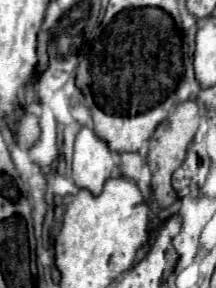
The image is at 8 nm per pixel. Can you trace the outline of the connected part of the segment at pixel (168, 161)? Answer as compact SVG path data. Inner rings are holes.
M184 100L176 106L174 112L170 112L170 116L158 126L158 130L154 132L152 140L150 140L150 148L148 148L148 166L150 166L150 172L152 172L152 190L154 190L154 196L160 204L160 208L166 208L170 206L178 194L176 190L170 186L170 178L172 178L172 172L184 162L186 158L186 148L188 144L192 142L196 130L198 130L198 124L200 124L200 110L198 110L198 104L194 100Z

